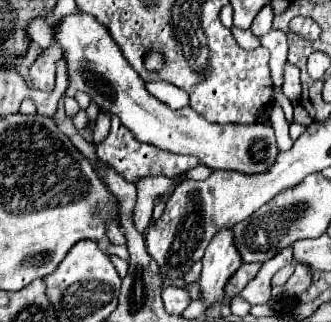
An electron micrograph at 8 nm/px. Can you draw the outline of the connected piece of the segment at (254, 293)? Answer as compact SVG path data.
M291 247L279 251L273 259L265 261L261 271L257 273L257 277L248 283L247 286L239 293L245 301L251 303L251 306L257 303L267 303L271 299L271 277L273 273L277 273L283 265L289 265L293 261L293 251Z

